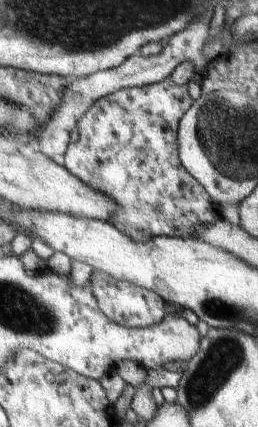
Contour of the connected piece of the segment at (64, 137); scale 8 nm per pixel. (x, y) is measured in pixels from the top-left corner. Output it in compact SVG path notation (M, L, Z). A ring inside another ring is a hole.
M200 17L199 21L196 21L195 24L188 25L186 29L180 30L179 33L172 34L172 36L168 37L168 43L161 48L161 51L157 55L150 55L148 57L141 54L132 55L120 66L99 71L87 77L70 79L67 92L63 96L62 105L55 110L51 121L44 124L44 130L38 136L36 147L62 165L65 161L65 150L70 142L70 132L77 126L77 120L83 114L86 114L86 111L97 100L126 87L141 87L160 82L162 79L169 77L176 66L185 60L191 60L195 72L202 73L209 61L208 57L205 57L201 50L209 40L210 21L210 17Z

